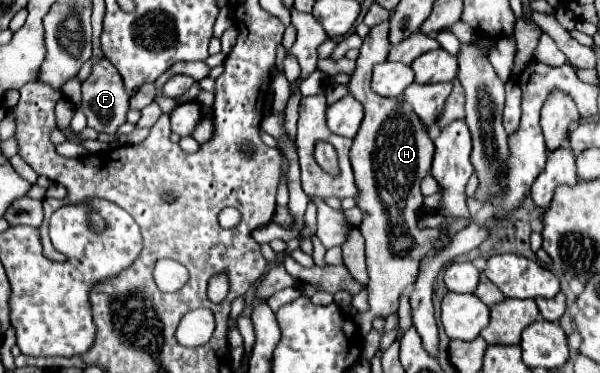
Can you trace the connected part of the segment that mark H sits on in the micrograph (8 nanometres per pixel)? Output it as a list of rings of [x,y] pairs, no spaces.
[[[384,20],[376,28],[370,28],[348,84],[350,94],[364,106],[364,120],[350,150],[350,162],[358,188],[358,196],[354,200],[364,212],[360,232],[366,240],[366,266],[370,276],[366,286],[370,312],[357,313],[354,318],[363,337],[371,330],[374,318],[398,312],[400,296],[416,280],[418,262],[426,256],[426,252],[436,248],[442,234],[440,228],[418,228],[418,214],[424,206],[420,182],[430,172],[434,144],[410,106],[402,112],[396,98],[378,96],[370,88],[372,66],[388,58],[388,24],[390,22]]]

